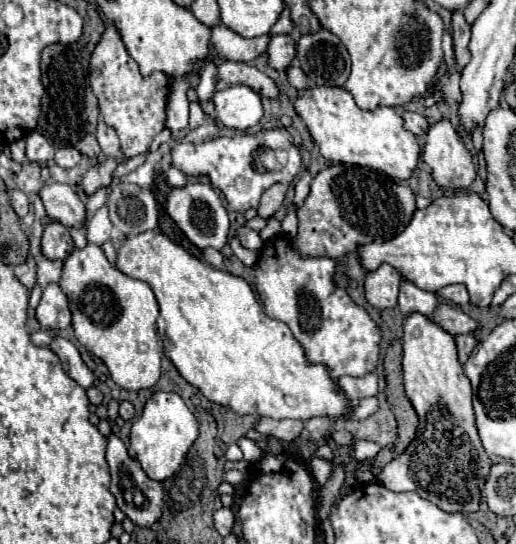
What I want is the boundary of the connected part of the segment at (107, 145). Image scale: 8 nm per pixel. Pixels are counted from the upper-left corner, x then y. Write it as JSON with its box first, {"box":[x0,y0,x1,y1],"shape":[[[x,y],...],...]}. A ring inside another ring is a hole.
{"box":[97,121,127,165],"shape":[[[99,121],[99,125],[97,125],[97,141],[99,141],[105,157],[117,161],[119,165],[127,161],[127,157],[121,151],[119,139],[115,137],[115,131],[111,127],[107,127],[107,125],[103,125],[103,121]]]}

